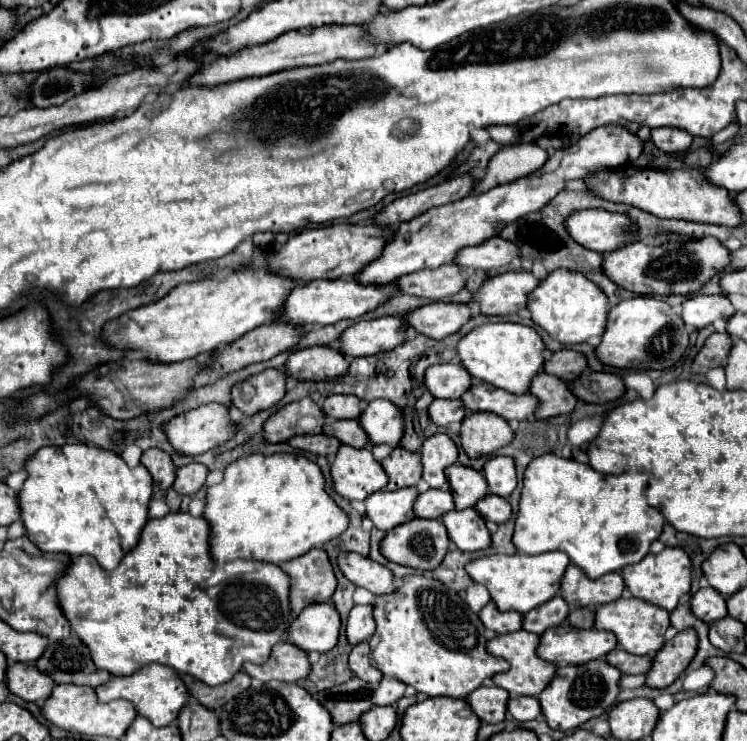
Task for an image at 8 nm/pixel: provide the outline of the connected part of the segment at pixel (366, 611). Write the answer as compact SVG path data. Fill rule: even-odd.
M372 604L354 606L348 616L346 634L350 644L368 642L372 638L372 632L376 630L376 620L372 620Z

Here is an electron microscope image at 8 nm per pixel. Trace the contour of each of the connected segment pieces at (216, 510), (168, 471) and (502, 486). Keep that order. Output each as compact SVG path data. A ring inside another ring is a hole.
M302 454L238 458L224 470L224 480L208 488L204 518L212 526L214 562L244 558L282 564L314 546L324 546L348 528L348 514L326 492L320 466Z
M152 448L152 450L146 450L142 454L142 464L148 468L148 472L152 474L154 482L162 488L162 490L168 490L172 488L174 484L174 478L176 478L176 466L170 458L168 452L160 450L160 448Z
M496 456L488 460L484 466L484 478L492 494L510 496L518 484L514 460L510 456Z

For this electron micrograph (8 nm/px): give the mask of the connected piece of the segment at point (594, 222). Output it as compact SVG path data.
M580 210L568 216L566 230L584 248L596 252L612 252L634 240L634 224L620 212Z

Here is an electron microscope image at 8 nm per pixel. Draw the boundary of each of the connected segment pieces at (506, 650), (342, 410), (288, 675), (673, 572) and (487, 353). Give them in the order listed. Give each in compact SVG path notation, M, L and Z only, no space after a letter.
M512 632L512 634L500 634L496 638L492 638L486 646L486 650L494 656L500 656L504 660L508 660L510 670L504 674L496 674L492 680L496 686L508 690L512 696L540 696L540 692L544 692L544 688L552 682L552 676L556 676L556 664L548 664L546 660L542 660L536 652L538 648L538 634L532 632Z
M336 394L336 396L328 396L322 410L334 418L334 420L342 420L342 418L360 418L362 414L362 400L358 396L348 396L348 394Z
M280 642L272 648L272 656L266 664L244 664L244 670L252 676L258 678L260 682L270 682L270 680L282 680L282 682L296 682L300 678L308 678L312 672L312 664L308 660L306 652L300 652L294 648L294 644Z
M664 548L660 554L648 554L638 564L622 568L622 576L624 576L626 588L630 590L632 596L648 600L666 610L672 610L672 608L676 608L676 604L680 602L680 598L684 594L690 594L692 560L682 548Z
M508 322L484 324L480 328L474 328L458 342L458 356L464 368L474 378L482 382L490 382L498 388L516 394L530 392L532 378L544 370L544 360L546 360L544 352L546 352L546 344L532 326L508 324Z

